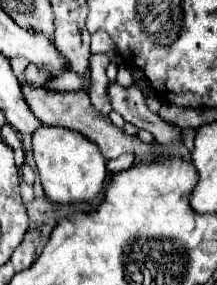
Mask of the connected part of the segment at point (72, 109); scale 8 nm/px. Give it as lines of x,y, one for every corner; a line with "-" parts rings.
23,77
23,95
25,95
25,101
29,103
29,109
33,111
33,115
43,121
45,125
55,125
55,127
65,127
65,129
71,129
71,131
77,131
81,133
83,137
87,137
91,143
95,143
99,147
99,151
103,153
103,157
109,161
109,159
117,159
125,153
133,153
137,159
139,157
149,157
149,159
155,159
161,153
159,145
157,143
143,143
137,135
127,135
121,127
115,127
111,123
111,119
103,113
99,113
85,91
75,91
75,93
49,93
45,91
43,87
39,89
33,89
25,77

